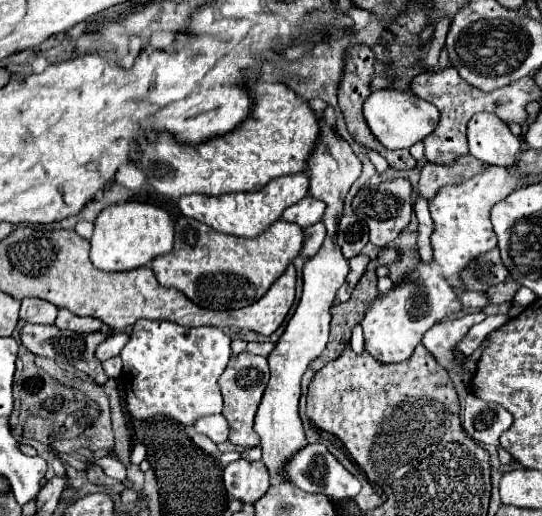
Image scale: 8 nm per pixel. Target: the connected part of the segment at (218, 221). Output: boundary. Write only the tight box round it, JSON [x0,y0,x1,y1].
[179,171,309,237]

